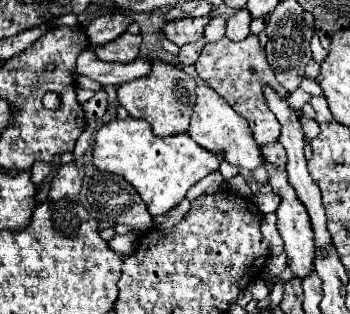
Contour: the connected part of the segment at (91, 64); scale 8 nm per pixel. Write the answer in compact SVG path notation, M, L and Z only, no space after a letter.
M85 48L79 58L77 58L77 68L75 74L83 74L103 86L109 84L125 84L131 80L137 80L141 76L147 76L153 68L151 58L135 58L129 64L119 64L119 62L103 62L95 56L93 48Z

